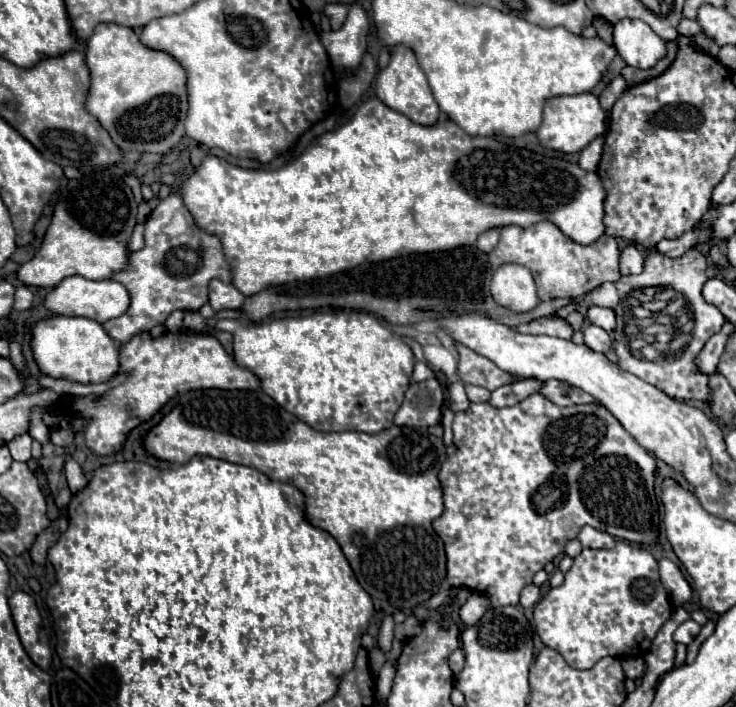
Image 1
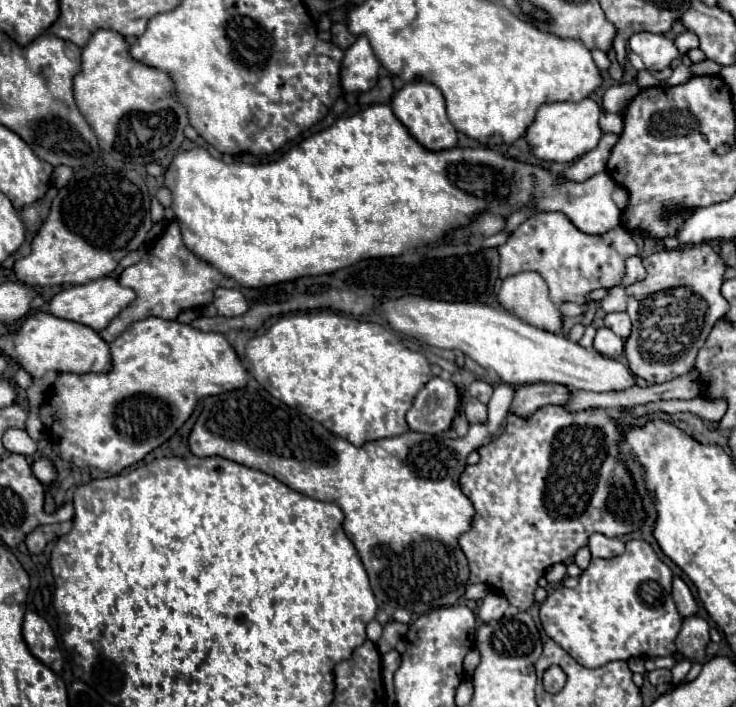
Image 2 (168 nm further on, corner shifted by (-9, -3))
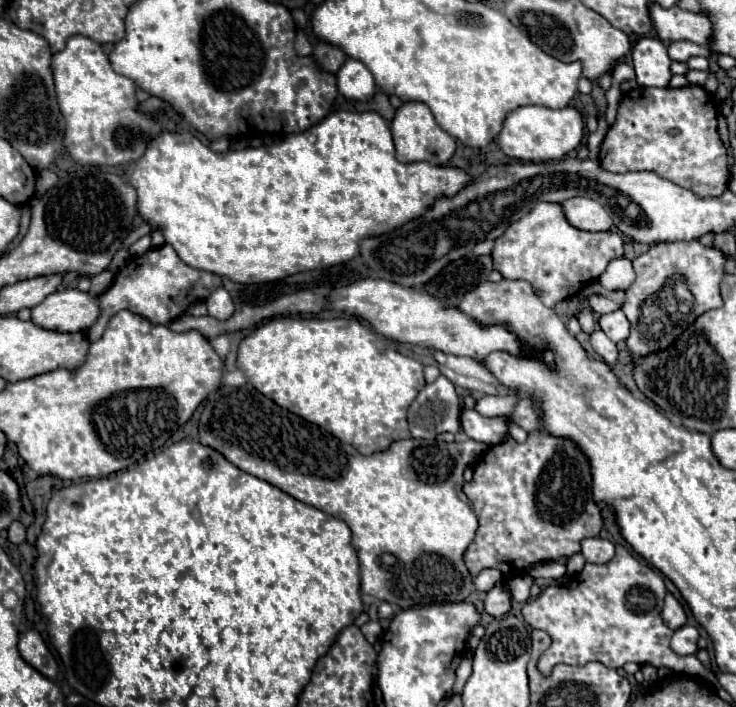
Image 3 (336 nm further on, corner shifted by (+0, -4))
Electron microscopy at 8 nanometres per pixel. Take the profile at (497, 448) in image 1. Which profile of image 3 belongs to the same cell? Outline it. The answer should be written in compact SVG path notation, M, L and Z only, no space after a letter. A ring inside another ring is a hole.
M540 430L528 434L524 444L518 444L512 436L508 436L500 446L492 446L476 464L474 480L464 484L464 494L472 502L480 522L478 532L464 554L472 576L478 576L478 572L484 568L498 568L508 580L524 574L528 566L536 562L570 558L572 554L580 552L580 542L584 538L598 536L602 528L600 508L592 500L592 476L588 460L572 442L548 436Z

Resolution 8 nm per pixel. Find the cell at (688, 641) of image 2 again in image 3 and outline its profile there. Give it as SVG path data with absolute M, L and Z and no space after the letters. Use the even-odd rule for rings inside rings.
M682 626L680 630L674 632L670 648L678 656L688 656L688 654L696 654L696 642L698 642L698 630L694 626Z

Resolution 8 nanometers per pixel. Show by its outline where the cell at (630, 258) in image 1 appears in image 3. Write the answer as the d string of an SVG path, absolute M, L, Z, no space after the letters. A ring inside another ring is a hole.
M616 258L608 264L608 270L598 278L606 290L628 290L634 282L632 262L626 258Z

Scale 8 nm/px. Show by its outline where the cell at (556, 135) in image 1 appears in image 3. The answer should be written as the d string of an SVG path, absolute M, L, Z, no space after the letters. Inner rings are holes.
M522 106L506 116L502 130L498 134L498 146L506 156L516 160L550 162L560 160L568 152L576 150L582 142L582 136L584 136L582 114L570 106L562 110L552 110L546 106Z

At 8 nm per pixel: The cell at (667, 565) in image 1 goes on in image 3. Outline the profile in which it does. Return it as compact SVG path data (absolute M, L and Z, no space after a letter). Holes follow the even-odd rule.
M666 594L666 604L664 604L664 610L662 610L662 620L664 620L664 624L670 630L678 630L678 628L682 628L686 624L686 614L684 614L680 602L672 594Z

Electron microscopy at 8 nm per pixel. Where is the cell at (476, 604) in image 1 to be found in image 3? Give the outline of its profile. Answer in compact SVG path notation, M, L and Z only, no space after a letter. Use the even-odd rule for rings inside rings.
M494 586L488 594L486 594L486 600L484 600L484 610L494 616L494 618L502 618L504 614L508 614L512 608L512 602L510 602L510 596L508 592L504 590L504 586Z

